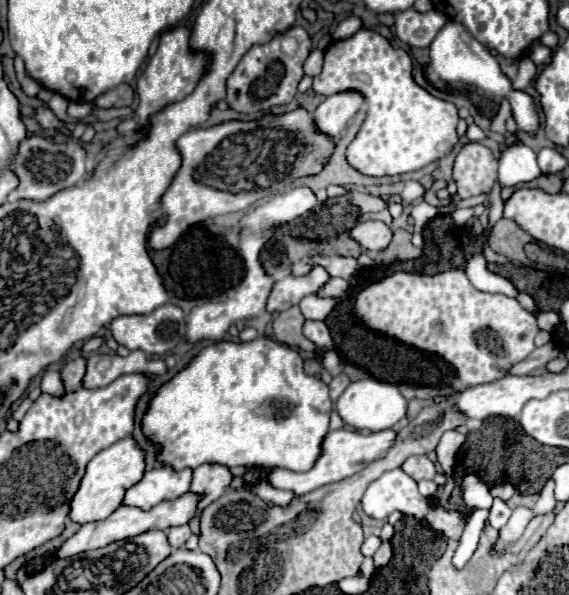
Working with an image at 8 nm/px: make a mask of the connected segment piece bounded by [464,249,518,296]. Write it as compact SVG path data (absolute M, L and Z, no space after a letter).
M483 249L468 260L464 272L466 272L468 280L472 282L472 286L476 290L500 292L500 294L506 294L506 296L516 296L518 294L518 290L512 286L512 282L508 282L506 278L488 270Z

